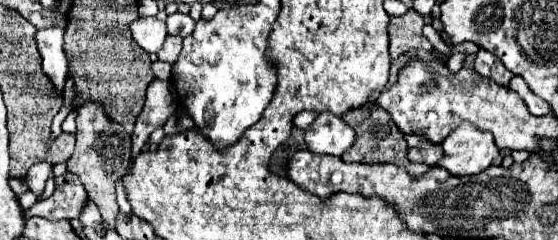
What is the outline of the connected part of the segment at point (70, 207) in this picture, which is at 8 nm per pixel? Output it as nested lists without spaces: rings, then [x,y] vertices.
[[[67,172],[63,176],[57,176],[57,188],[53,196],[39,200],[31,210],[25,212],[25,220],[31,216],[43,216],[47,220],[73,220],[83,210],[83,204],[87,204],[89,196],[81,184],[81,180]]]

